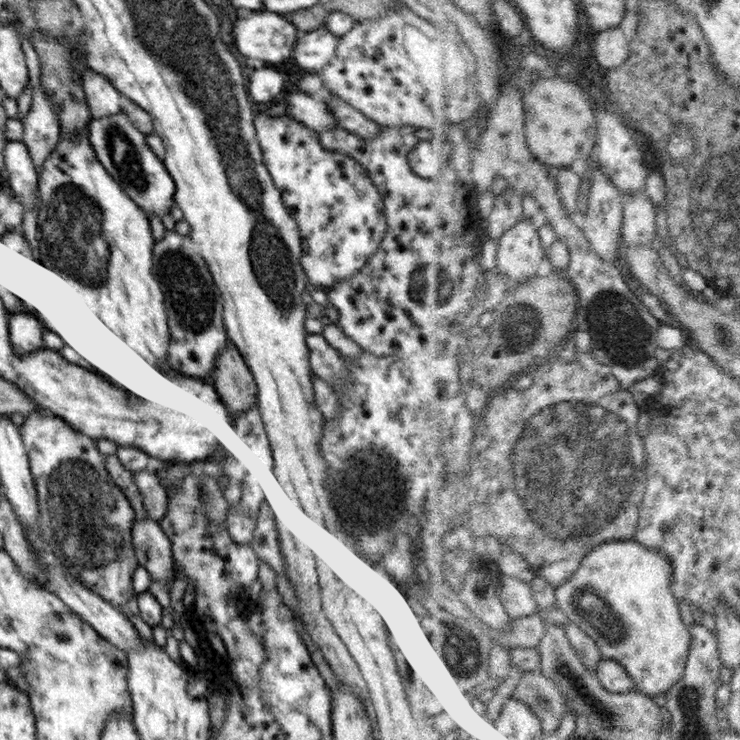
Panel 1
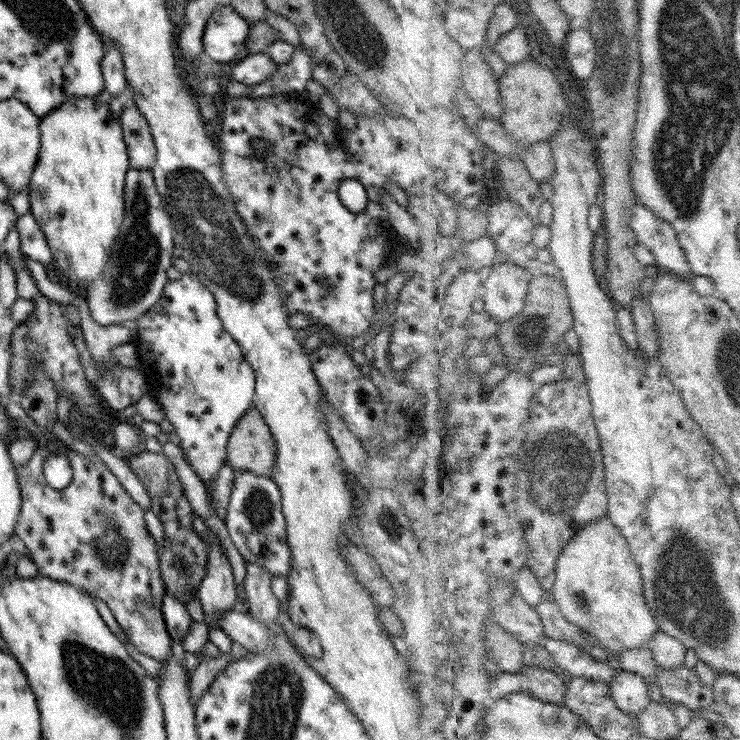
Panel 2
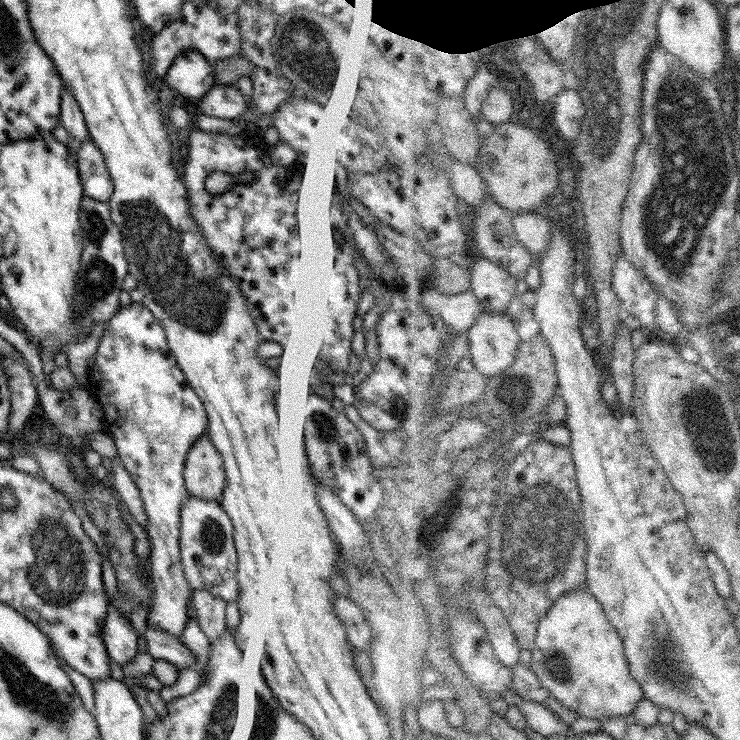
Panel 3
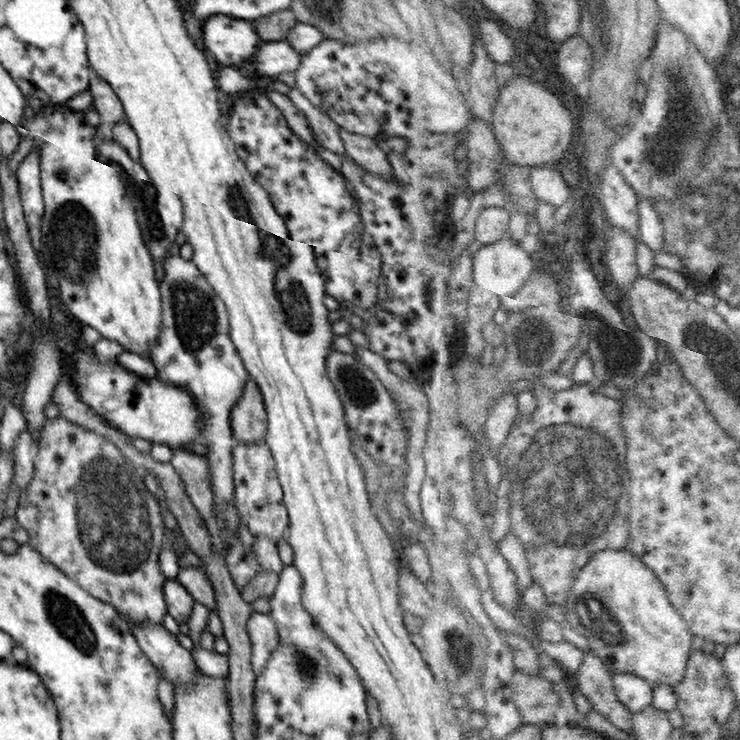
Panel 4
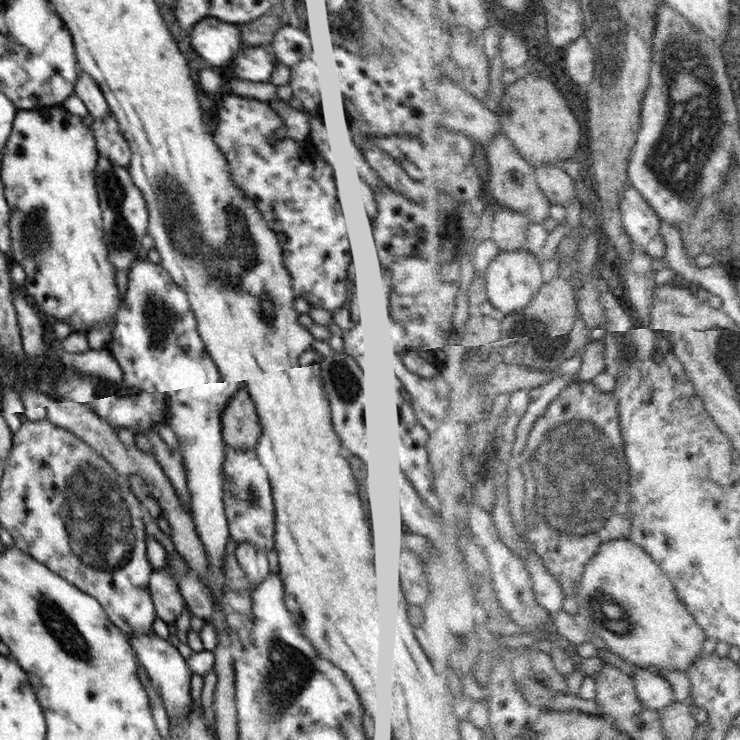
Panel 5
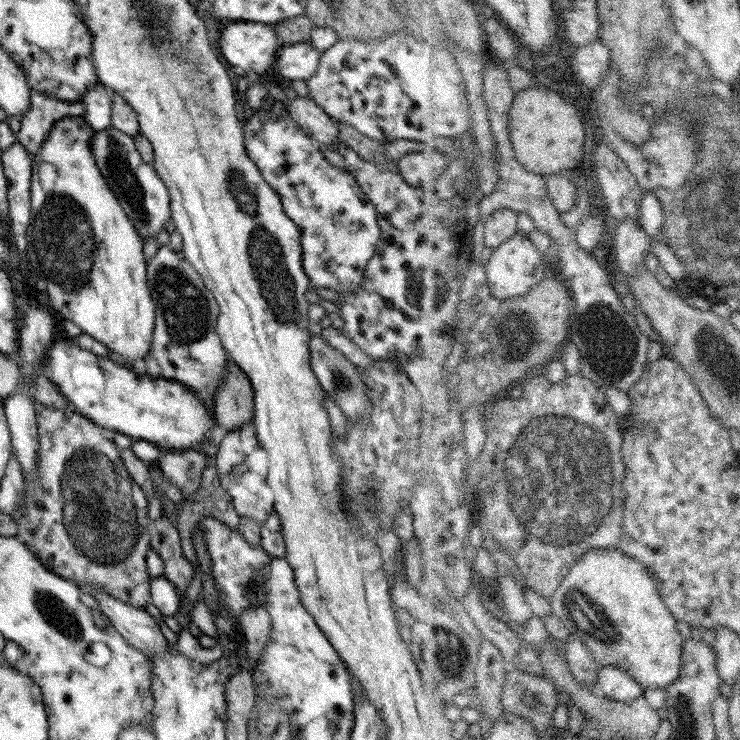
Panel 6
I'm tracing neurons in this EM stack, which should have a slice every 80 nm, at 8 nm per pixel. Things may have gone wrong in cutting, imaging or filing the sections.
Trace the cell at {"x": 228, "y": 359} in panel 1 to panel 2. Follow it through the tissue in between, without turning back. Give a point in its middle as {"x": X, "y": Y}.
{"x": 252, "y": 448}

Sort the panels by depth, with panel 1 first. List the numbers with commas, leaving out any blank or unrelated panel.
1, 6, 4, 5, 3, 2

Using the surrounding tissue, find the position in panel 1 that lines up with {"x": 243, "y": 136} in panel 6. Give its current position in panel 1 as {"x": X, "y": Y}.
{"x": 251, "y": 128}

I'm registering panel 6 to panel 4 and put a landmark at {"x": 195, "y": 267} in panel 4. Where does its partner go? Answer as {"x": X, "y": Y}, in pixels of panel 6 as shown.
{"x": 184, "y": 263}

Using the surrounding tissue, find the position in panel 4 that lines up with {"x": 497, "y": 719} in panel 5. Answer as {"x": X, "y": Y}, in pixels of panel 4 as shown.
{"x": 492, "y": 724}

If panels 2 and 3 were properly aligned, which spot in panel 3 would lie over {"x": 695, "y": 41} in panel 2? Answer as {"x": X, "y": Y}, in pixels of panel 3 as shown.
{"x": 691, "y": 108}

